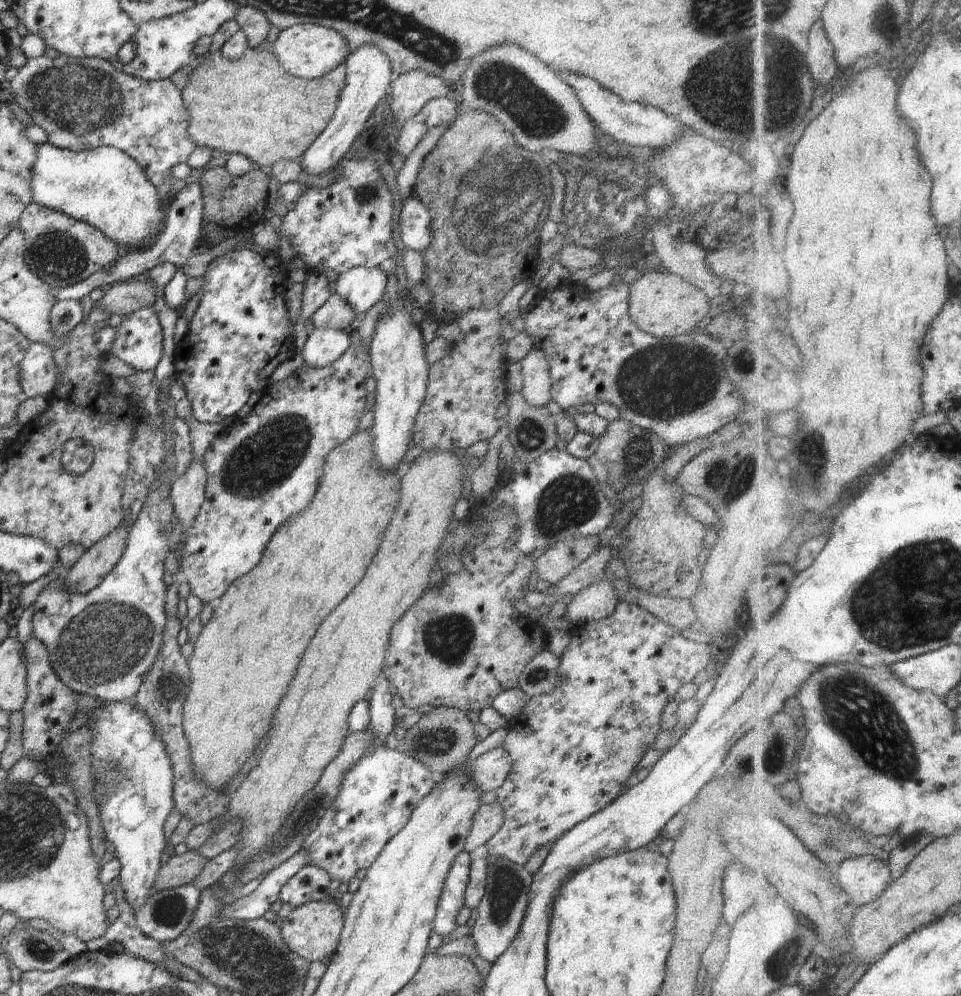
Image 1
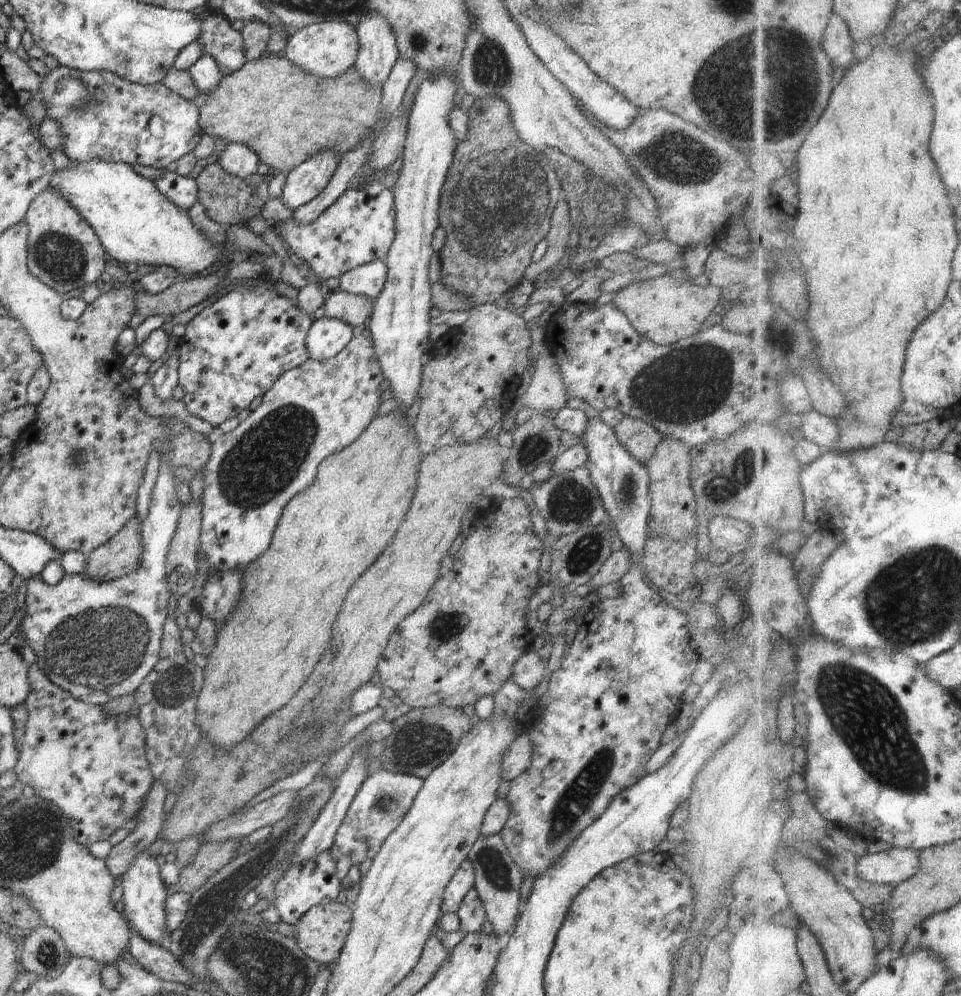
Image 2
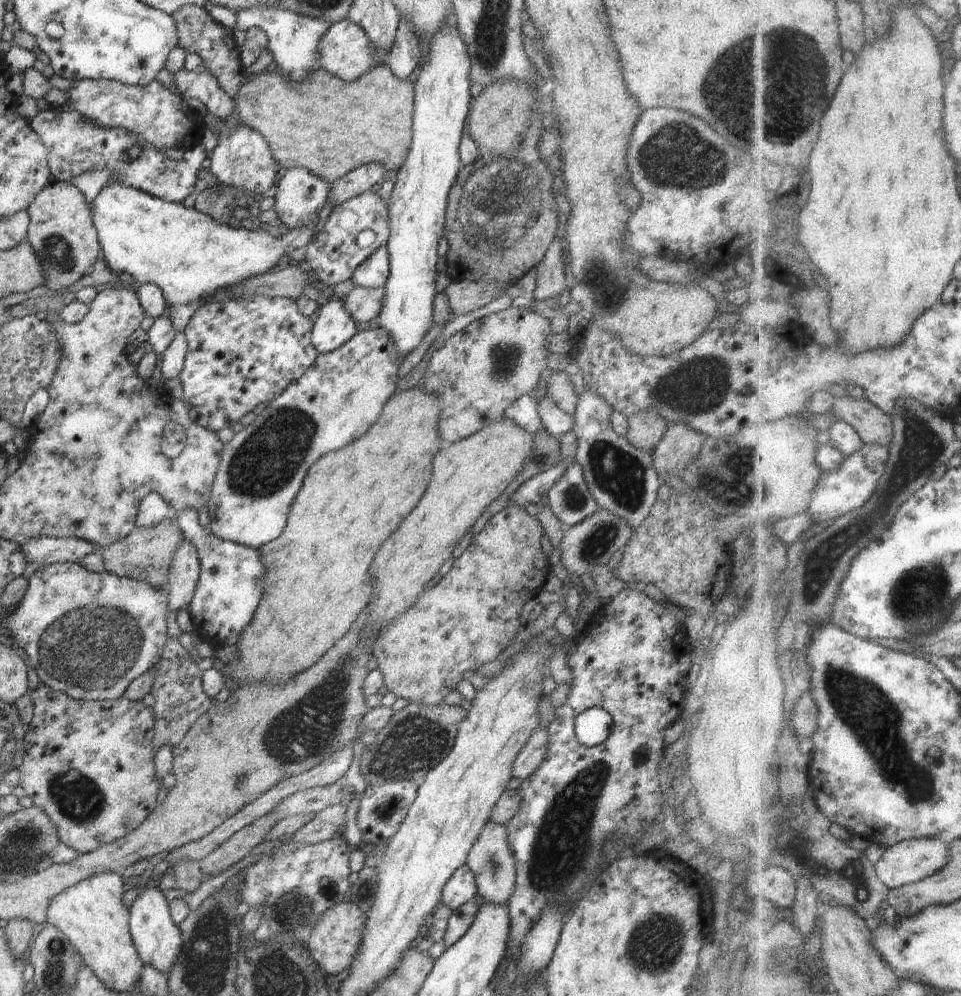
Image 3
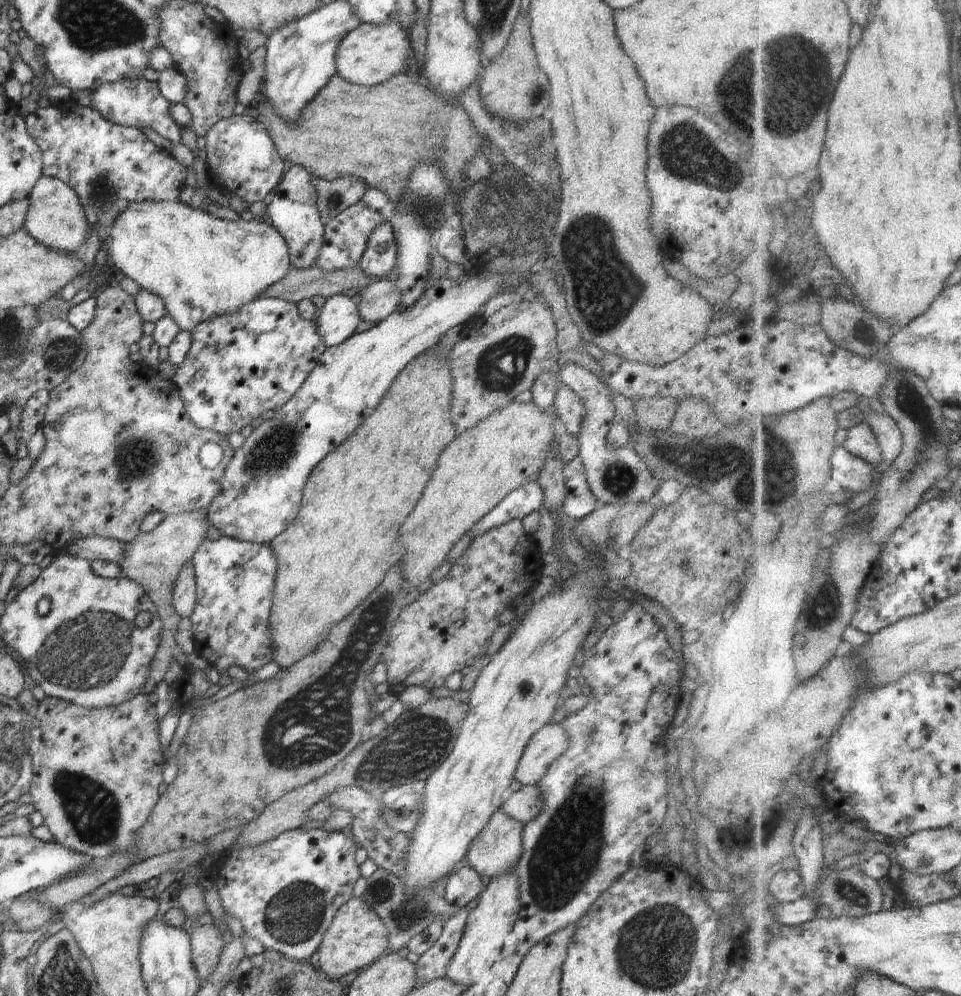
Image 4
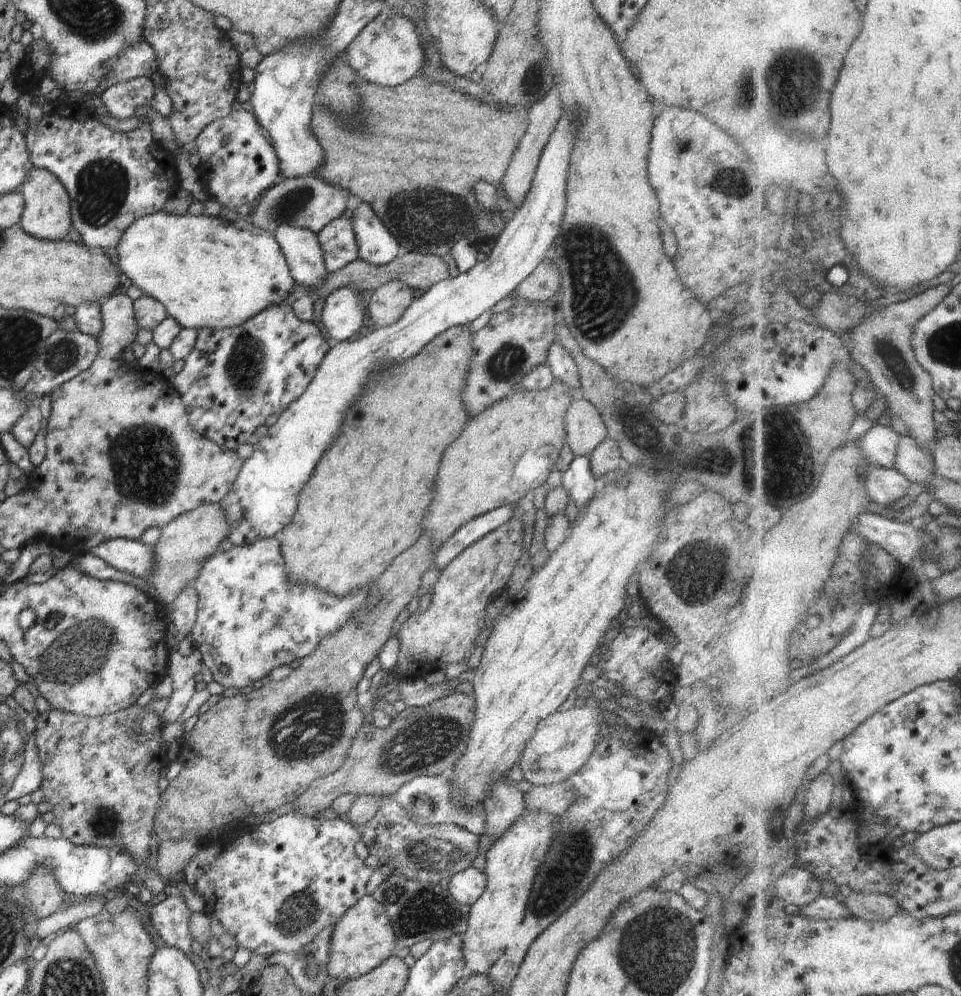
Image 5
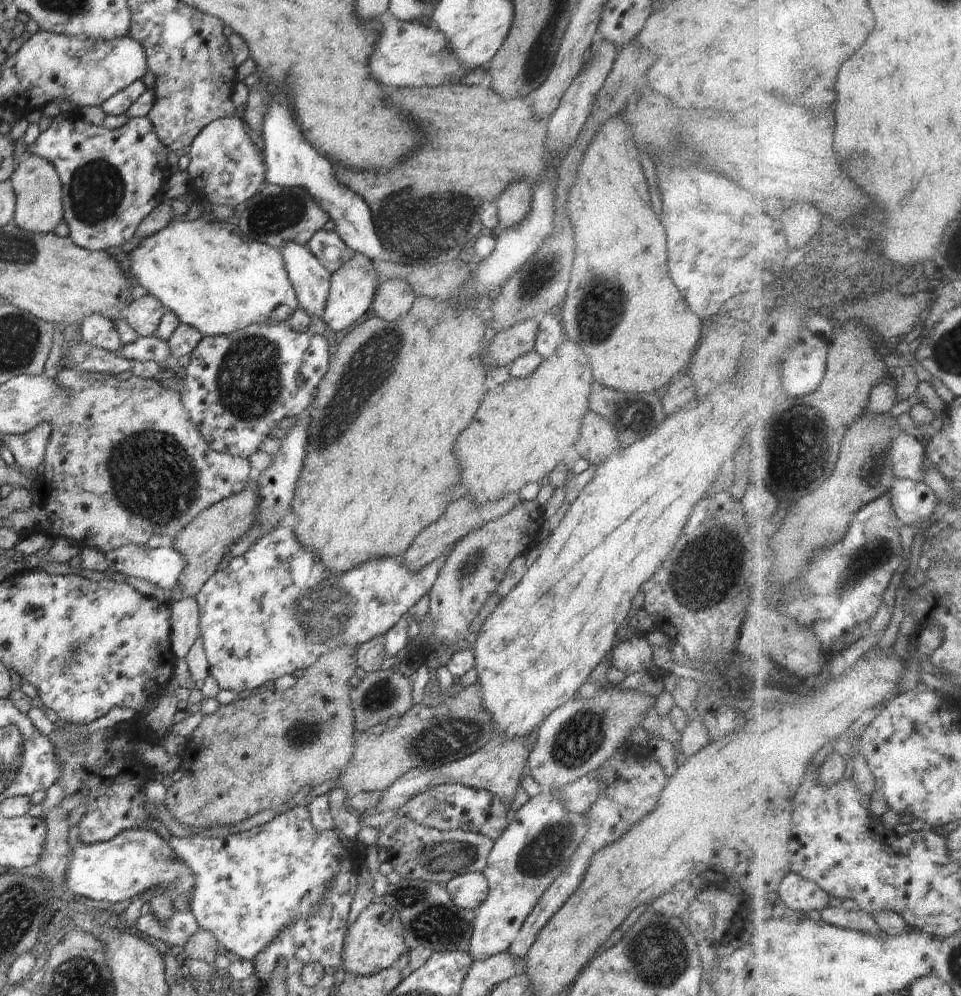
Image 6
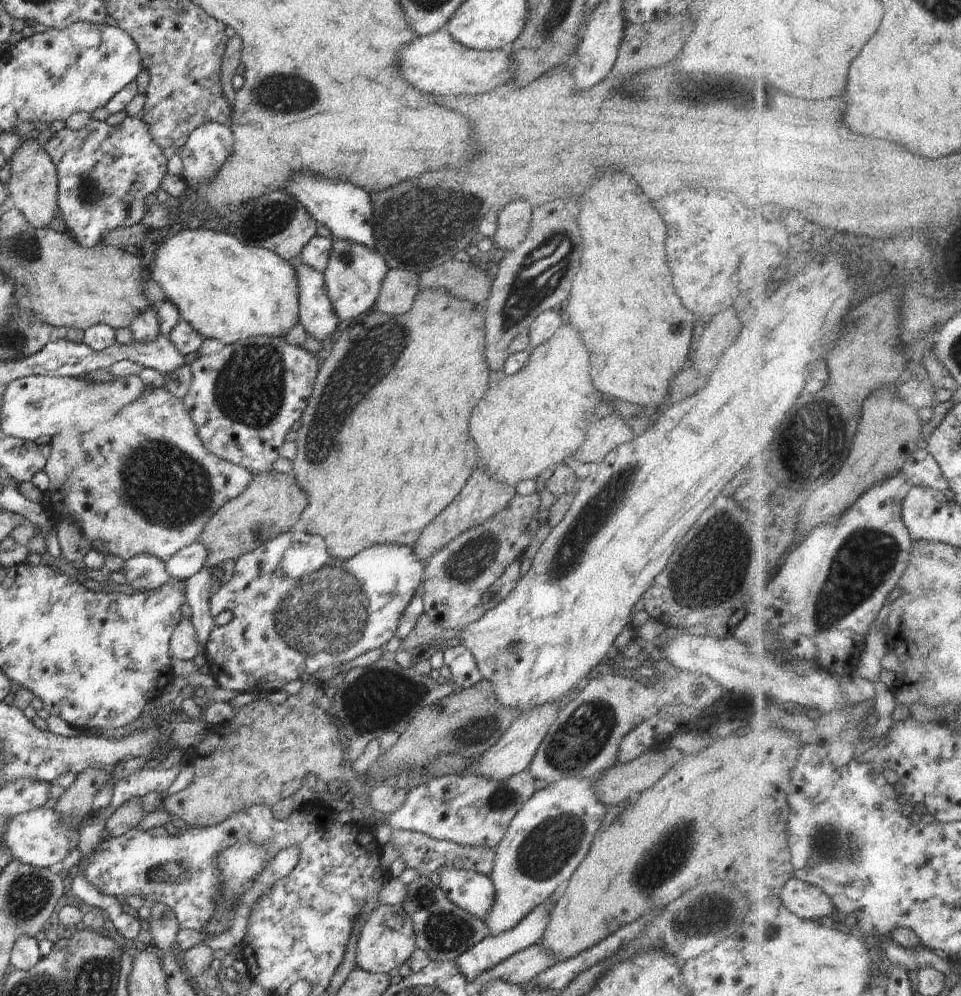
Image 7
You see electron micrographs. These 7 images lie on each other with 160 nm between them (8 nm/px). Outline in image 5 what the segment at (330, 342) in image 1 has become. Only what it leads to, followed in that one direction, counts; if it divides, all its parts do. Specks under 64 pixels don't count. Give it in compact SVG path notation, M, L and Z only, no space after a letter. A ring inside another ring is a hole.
M340 287L325 297L321 321L334 340L348 341L363 324L366 324L367 308L358 291Z

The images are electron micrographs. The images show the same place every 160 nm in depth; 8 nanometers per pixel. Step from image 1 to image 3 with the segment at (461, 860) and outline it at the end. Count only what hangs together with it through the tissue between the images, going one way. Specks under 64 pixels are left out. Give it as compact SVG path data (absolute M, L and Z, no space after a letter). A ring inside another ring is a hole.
M464 864L455 870L442 891L442 904L451 909L459 909L468 901L478 899L478 889L472 869Z

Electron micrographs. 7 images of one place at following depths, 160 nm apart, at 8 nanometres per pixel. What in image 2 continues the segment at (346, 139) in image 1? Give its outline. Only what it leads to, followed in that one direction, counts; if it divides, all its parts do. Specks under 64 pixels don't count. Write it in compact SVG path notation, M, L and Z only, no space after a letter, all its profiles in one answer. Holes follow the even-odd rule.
M367 14L355 26L359 51L354 68L372 86L383 86L399 59L397 40L383 14ZM324 151L309 158L286 175L281 201L293 212L316 198L330 182L342 156Z

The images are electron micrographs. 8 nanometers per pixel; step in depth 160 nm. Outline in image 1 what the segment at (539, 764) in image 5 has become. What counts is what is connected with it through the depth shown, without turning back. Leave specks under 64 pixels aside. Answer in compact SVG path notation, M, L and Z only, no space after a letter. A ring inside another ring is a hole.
M498 747L472 760L469 764L469 777L484 793L502 786L511 773L511 756L504 747Z

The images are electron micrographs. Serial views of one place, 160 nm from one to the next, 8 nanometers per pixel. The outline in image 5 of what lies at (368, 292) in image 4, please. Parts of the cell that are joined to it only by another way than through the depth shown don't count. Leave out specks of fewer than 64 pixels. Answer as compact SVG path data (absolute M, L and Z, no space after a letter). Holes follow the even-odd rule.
M390 281L374 291L369 303L367 318L376 326L396 324L415 299L413 290L402 281Z

